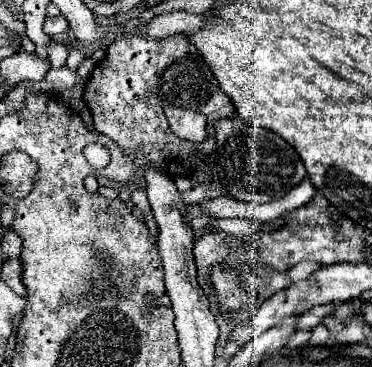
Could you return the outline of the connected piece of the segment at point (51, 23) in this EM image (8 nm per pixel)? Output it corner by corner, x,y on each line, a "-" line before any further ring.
57,16
57,18
45,18
45,24
43,24
45,34
49,34
51,38
63,34
67,28
69,28
69,24
67,24
67,20
65,20
63,16

